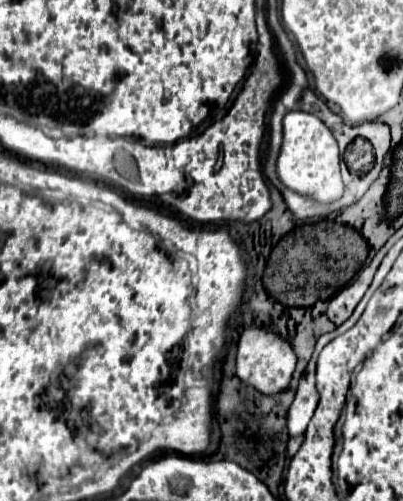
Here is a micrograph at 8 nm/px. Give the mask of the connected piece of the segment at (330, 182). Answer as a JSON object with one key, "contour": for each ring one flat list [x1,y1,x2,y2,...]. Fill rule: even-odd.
{"contour":[[288,112,284,116,284,142,278,156,280,180,298,194,310,196,320,204,334,202,342,196,340,150,326,124,308,112]]}

